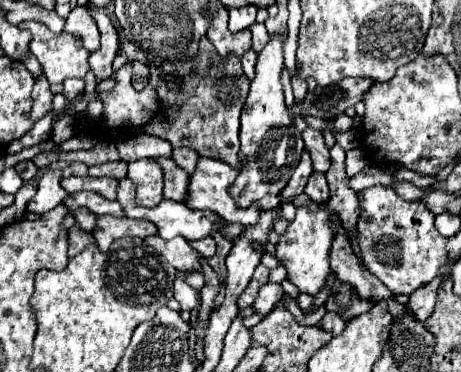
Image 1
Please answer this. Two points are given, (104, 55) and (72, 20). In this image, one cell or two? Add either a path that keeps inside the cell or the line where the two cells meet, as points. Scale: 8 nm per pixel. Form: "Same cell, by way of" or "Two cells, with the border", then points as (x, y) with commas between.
Two cells, with the border (89, 6), (91, 15), (94, 17), (94, 20), (96, 20), (96, 24), (98, 25), (101, 34), (100, 47), (95, 52), (89, 52)

